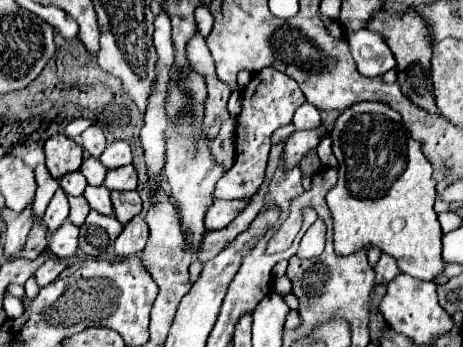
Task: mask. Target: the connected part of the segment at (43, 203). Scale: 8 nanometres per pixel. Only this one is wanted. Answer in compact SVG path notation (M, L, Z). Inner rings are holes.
M44 163L38 165L34 173L37 189L32 205L33 213L38 220L42 220L50 200L60 185L59 181L50 175Z

